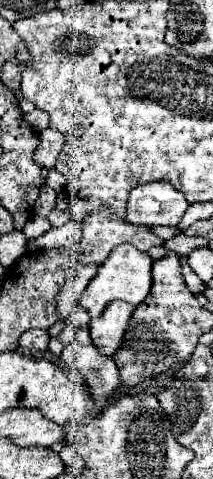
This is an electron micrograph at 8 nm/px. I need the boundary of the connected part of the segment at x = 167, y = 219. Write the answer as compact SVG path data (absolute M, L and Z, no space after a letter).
M154 182L134 188L126 210L132 224L176 226L188 210L188 202L170 182Z

